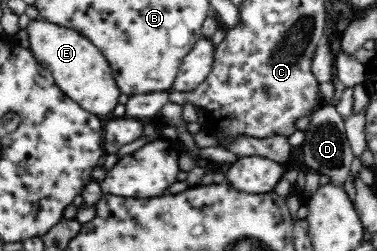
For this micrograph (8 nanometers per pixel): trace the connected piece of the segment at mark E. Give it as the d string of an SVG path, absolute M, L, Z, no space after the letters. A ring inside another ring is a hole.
M40 16L30 20L25 29L30 43L28 50L40 66L51 72L57 86L64 93L88 112L99 116L113 112L120 91L112 77L108 59L88 38L70 26L56 25Z

